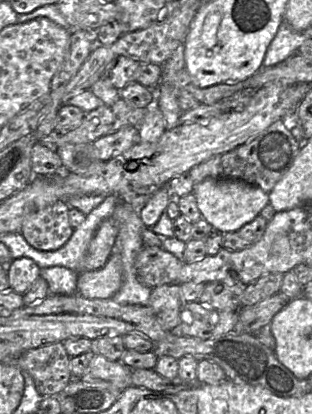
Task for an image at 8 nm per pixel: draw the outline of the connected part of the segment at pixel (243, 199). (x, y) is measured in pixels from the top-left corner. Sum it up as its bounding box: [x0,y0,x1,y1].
[193,178,269,233]

